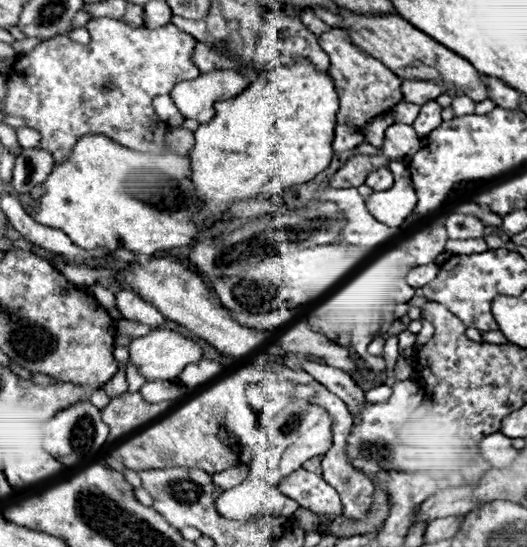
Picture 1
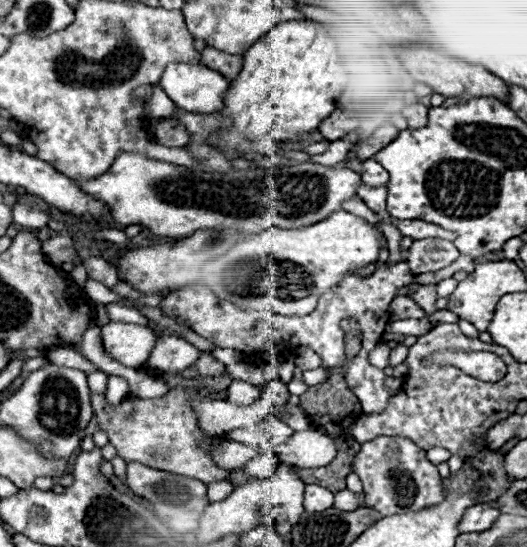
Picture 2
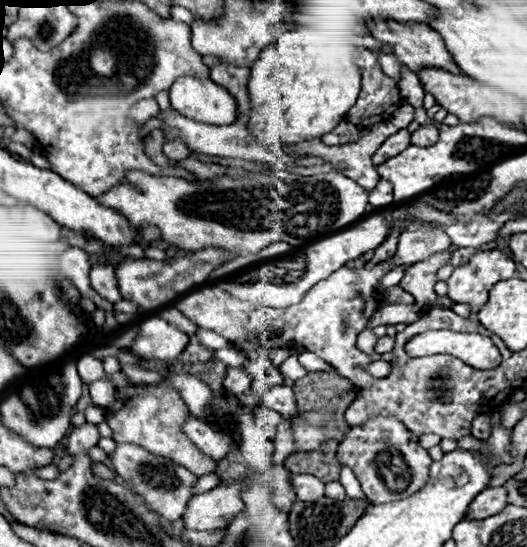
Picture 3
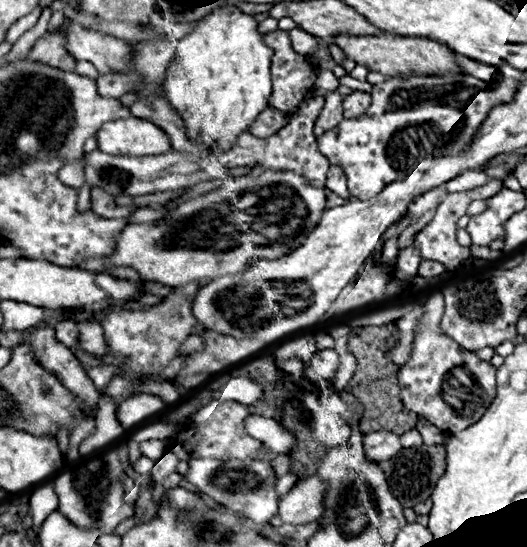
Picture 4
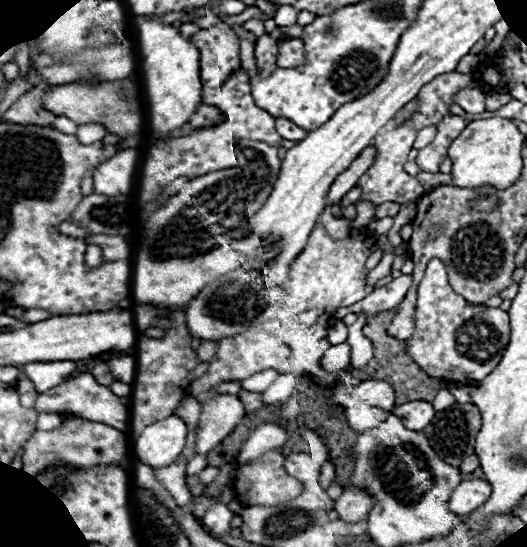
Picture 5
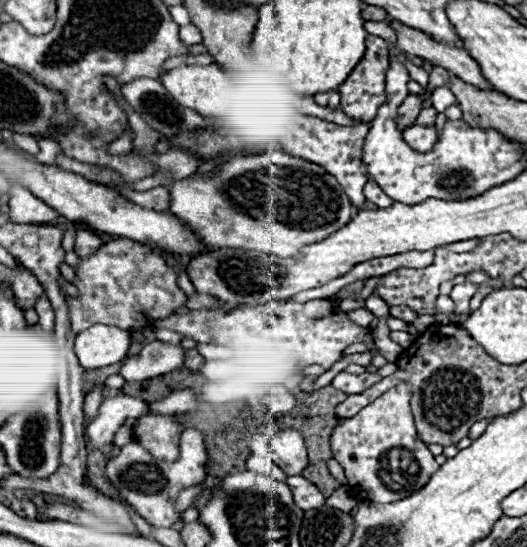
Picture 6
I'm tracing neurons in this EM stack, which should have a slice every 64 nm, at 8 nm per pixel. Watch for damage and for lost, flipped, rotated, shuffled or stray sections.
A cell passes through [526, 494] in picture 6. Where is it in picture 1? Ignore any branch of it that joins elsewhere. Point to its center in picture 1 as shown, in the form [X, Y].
[440, 530]

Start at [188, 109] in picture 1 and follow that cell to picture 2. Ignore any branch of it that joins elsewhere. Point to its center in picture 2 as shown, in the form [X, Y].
[195, 87]

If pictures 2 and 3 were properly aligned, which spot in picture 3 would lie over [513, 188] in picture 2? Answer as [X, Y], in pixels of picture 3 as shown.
[506, 175]

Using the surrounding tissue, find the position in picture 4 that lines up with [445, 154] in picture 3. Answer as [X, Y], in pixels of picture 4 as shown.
[379, 111]

